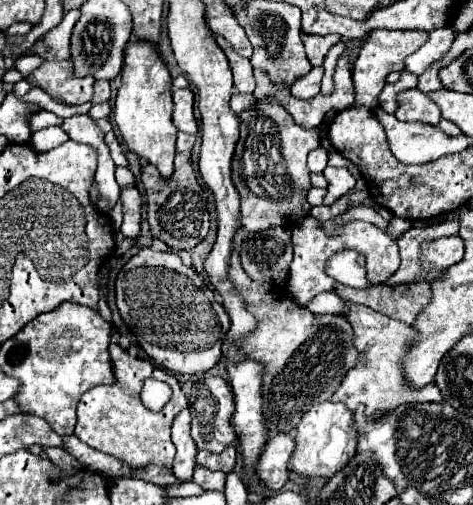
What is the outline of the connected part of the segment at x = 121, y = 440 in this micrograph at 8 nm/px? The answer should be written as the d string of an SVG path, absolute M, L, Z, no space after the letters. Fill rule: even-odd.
M117 343L109 345L109 355L113 369L117 371L117 385L95 385L83 393L77 407L75 435L89 447L117 457L131 471L141 471L149 465L171 471L175 457L175 447L171 443L171 421L181 409L187 407L187 397L183 395L179 381L145 359L129 357L129 353L125 353ZM147 377L161 379L173 387L173 401L169 401L169 405L157 413L145 411L141 405L140 393Z

